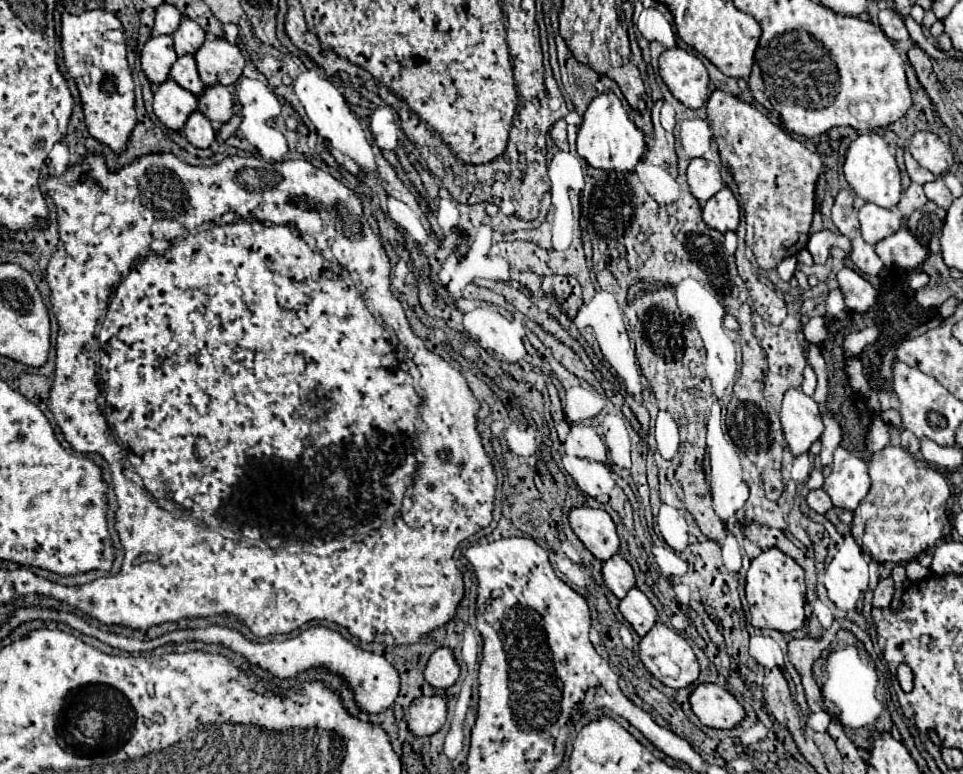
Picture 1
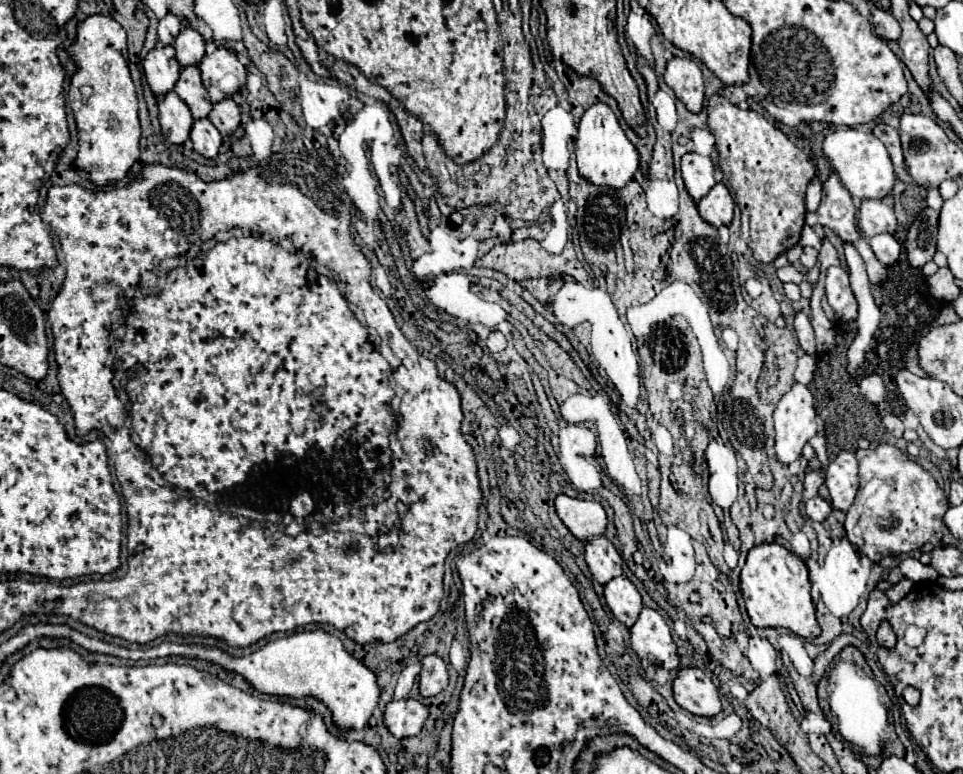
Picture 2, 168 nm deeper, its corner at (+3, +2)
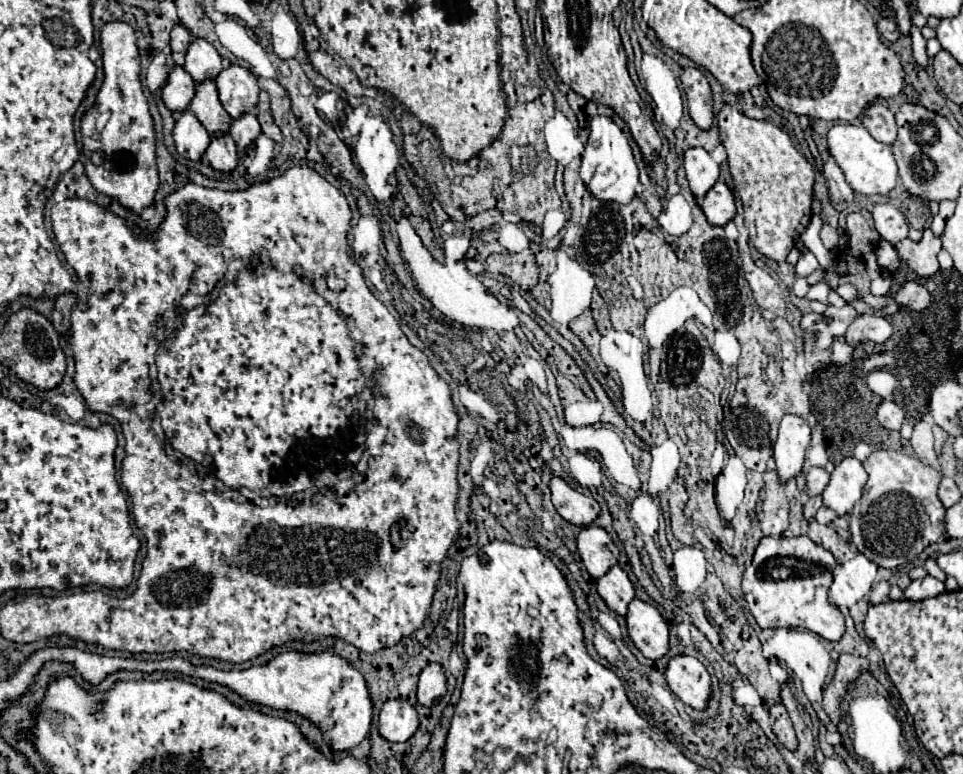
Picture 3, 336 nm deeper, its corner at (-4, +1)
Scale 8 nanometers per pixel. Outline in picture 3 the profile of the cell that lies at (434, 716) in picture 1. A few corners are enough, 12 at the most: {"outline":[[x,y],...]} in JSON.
{"outline":[[387,700],[379,714],[379,734],[407,742],[419,728],[415,708]]}

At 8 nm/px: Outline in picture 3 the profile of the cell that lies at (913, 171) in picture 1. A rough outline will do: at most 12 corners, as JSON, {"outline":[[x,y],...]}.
{"outline":[[869,104],[861,124],[883,144],[893,144],[897,126],[891,110]]}

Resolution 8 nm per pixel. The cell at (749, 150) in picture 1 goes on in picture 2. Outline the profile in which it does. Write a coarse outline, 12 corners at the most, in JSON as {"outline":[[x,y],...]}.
{"outline":[[708,99],[758,263],[800,241],[814,165],[776,125]]}

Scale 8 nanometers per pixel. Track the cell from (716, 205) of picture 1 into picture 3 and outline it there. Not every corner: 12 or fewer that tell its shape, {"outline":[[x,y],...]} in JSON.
{"outline":[[717,182],[703,198],[701,210],[713,226],[735,216],[727,184]]}

